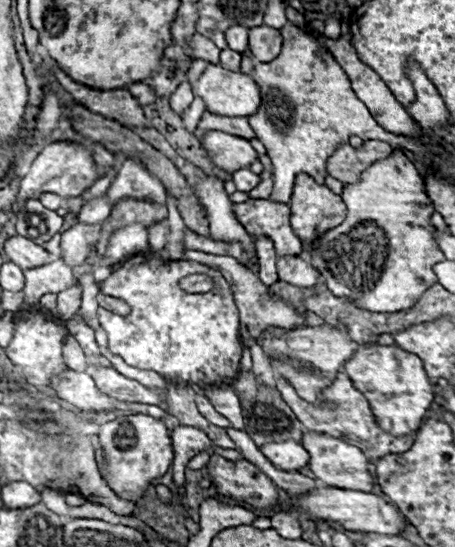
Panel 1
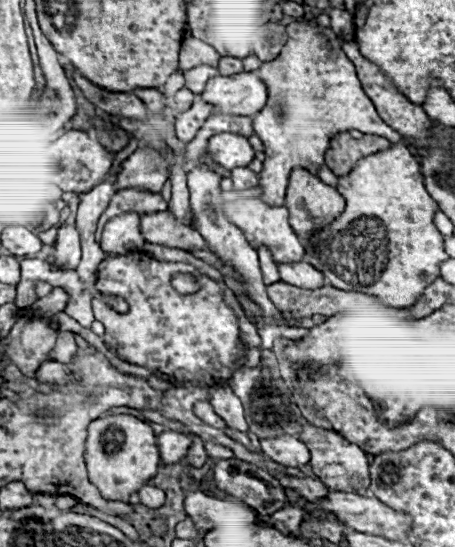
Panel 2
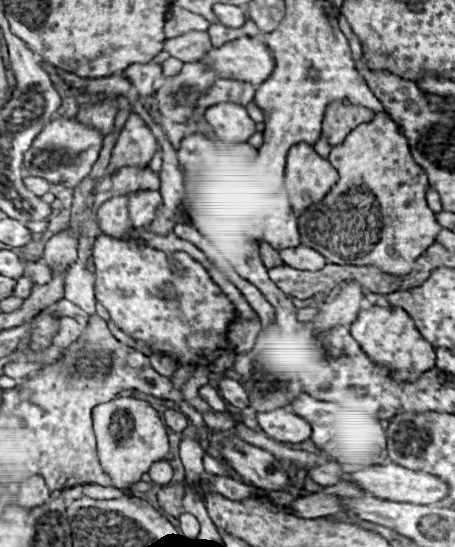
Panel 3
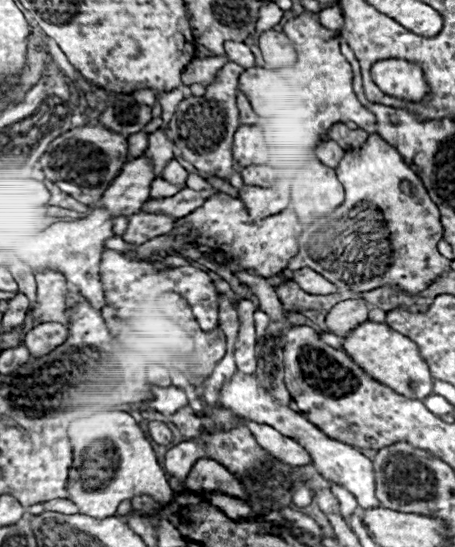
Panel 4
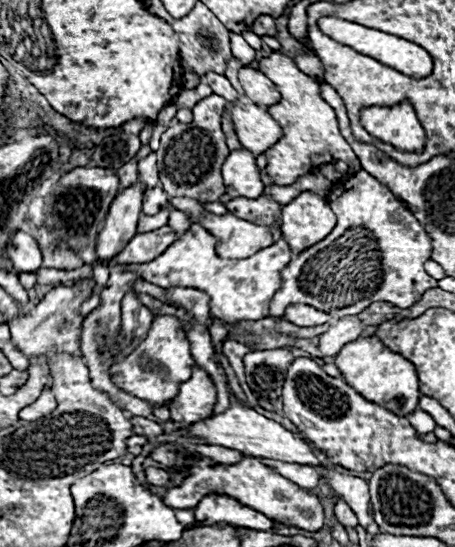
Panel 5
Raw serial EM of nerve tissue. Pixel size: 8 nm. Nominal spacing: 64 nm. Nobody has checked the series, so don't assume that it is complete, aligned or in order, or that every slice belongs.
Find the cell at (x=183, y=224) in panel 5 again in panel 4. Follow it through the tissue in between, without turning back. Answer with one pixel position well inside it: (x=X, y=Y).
(x=196, y=183)

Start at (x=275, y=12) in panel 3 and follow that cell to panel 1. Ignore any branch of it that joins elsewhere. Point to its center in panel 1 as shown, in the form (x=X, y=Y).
(x=264, y=43)

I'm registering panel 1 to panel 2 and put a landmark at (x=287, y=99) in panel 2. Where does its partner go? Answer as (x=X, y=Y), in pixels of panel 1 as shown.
(x=286, y=101)

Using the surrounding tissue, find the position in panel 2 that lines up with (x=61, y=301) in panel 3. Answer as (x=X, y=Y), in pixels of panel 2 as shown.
(x=56, y=314)

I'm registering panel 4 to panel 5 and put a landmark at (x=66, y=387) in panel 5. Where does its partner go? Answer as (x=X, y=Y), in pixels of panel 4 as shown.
(x=76, y=315)

